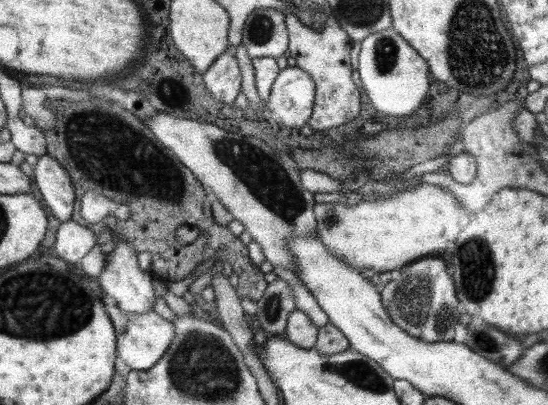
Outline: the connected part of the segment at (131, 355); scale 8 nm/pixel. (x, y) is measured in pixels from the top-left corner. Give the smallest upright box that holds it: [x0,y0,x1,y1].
[103,297,176,372]

